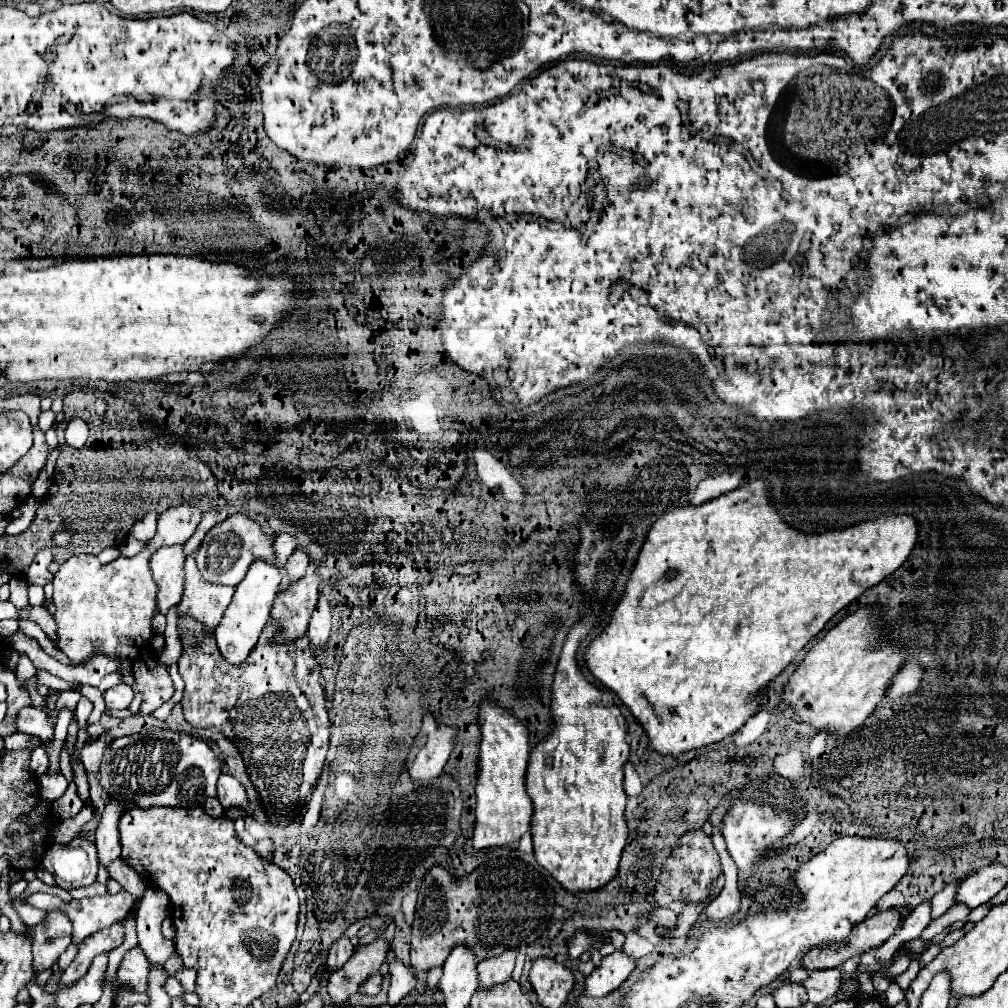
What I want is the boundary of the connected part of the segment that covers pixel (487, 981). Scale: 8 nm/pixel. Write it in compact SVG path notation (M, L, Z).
M509 950L499 958L479 962L477 964L477 974L479 974L477 990L487 990L497 984L505 984L511 978L511 972L515 966L515 956L517 956L517 950Z

